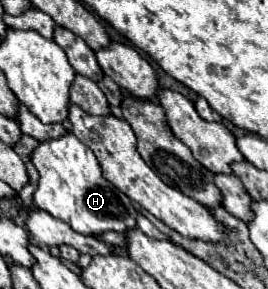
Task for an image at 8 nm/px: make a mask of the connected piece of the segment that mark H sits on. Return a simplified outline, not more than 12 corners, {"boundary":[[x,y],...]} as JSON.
{"boundary":[[73,133],[39,143],[33,203],[73,231],[135,227],[135,205]]}

